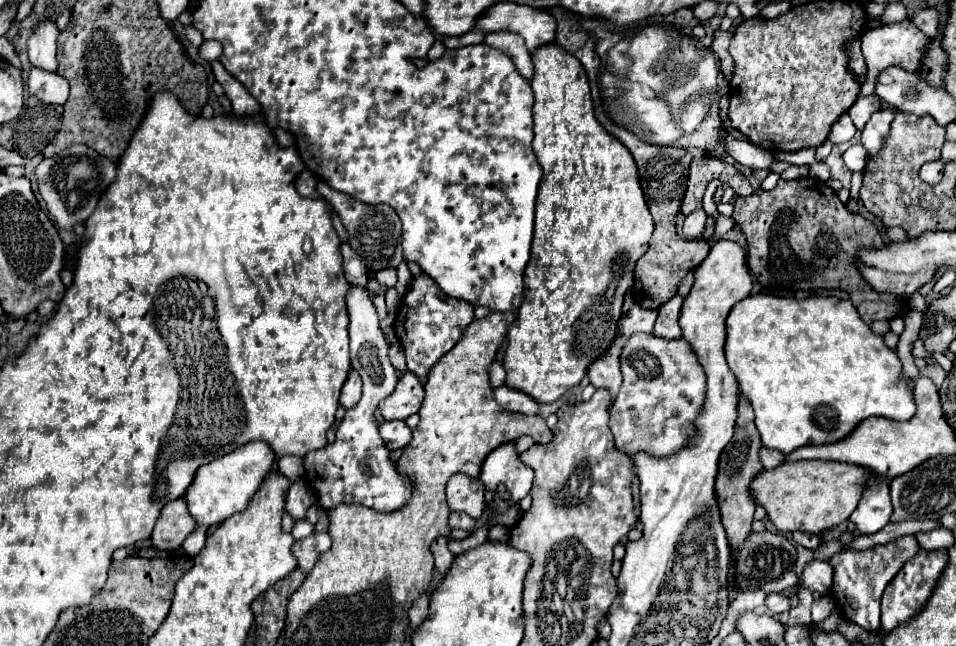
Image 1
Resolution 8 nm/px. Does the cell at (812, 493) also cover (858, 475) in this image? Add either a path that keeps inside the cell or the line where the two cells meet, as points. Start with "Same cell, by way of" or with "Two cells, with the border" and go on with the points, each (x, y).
Same cell, by way of (833, 487)

